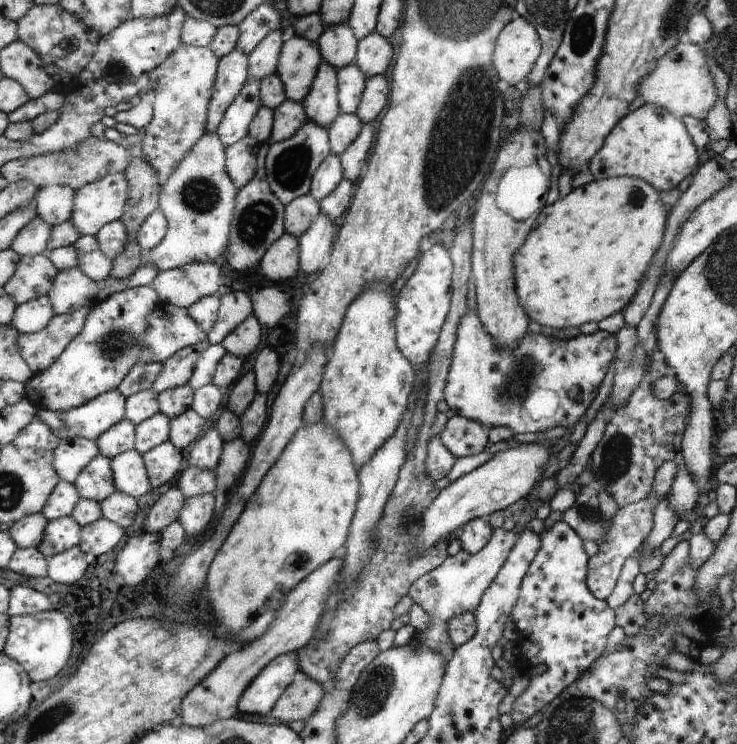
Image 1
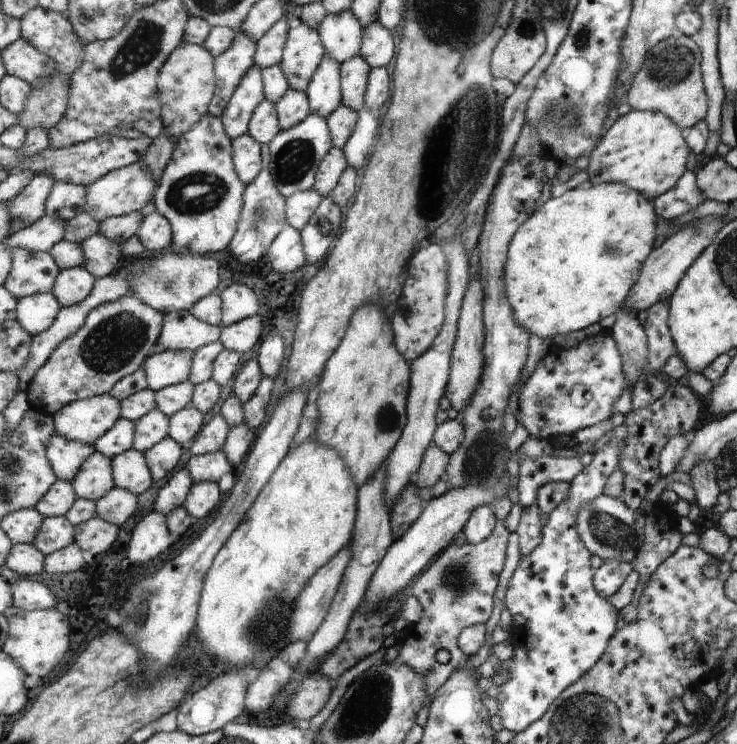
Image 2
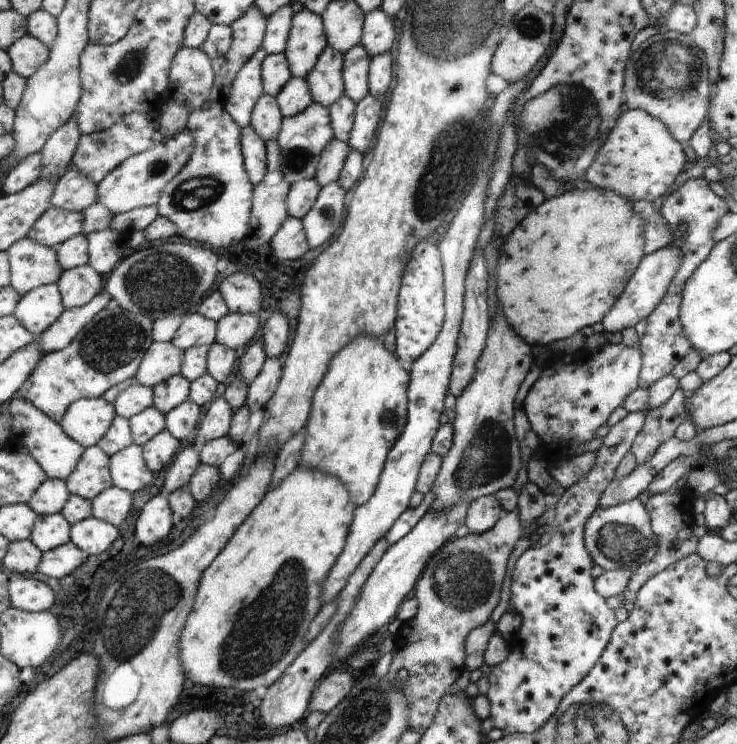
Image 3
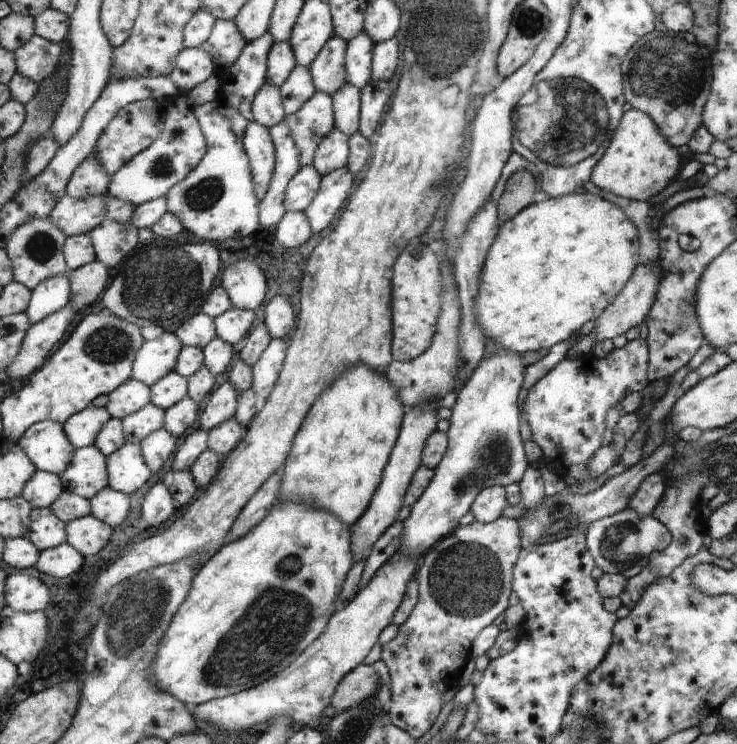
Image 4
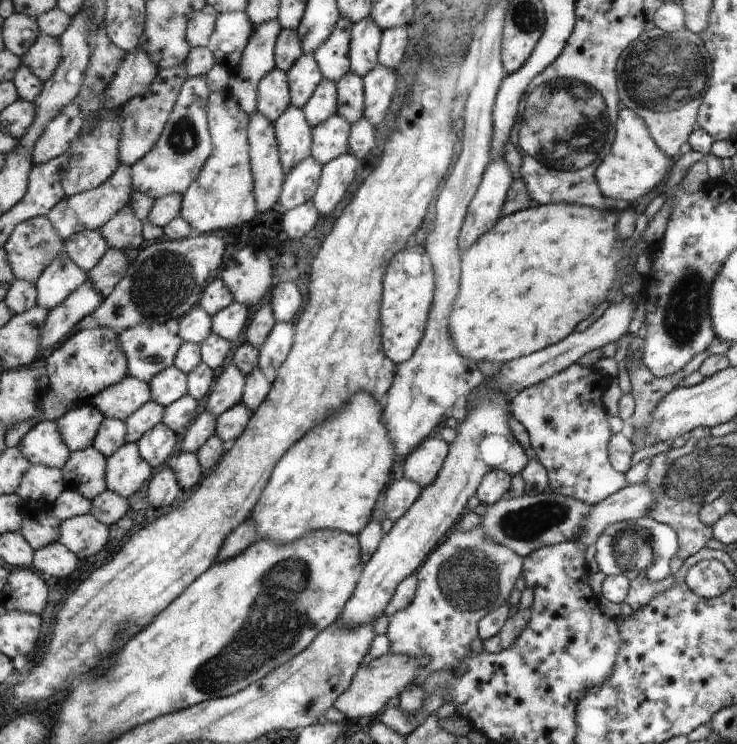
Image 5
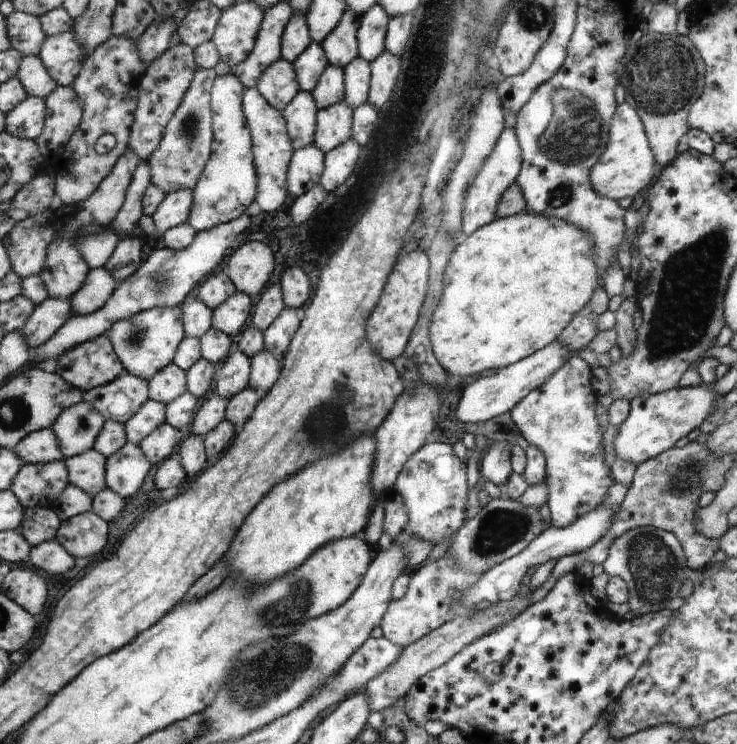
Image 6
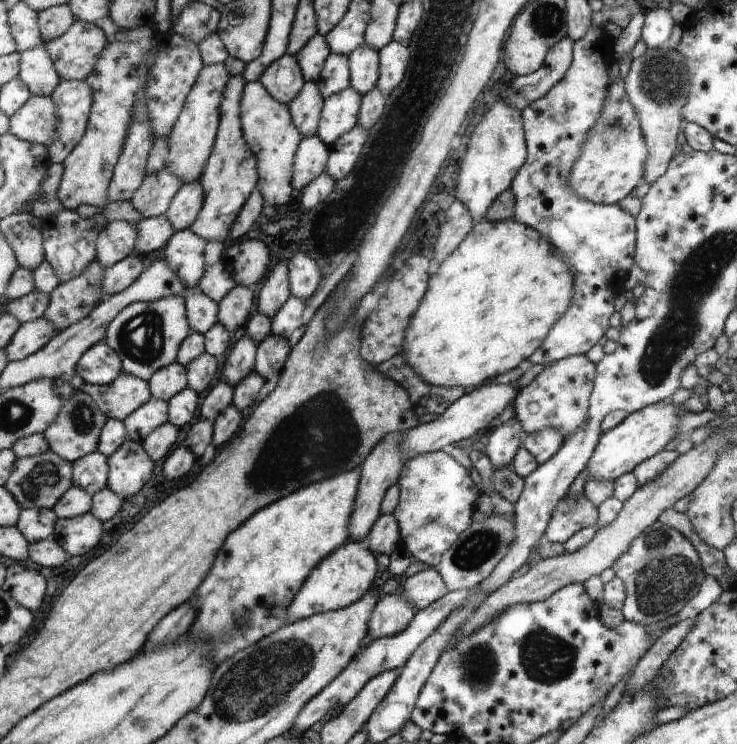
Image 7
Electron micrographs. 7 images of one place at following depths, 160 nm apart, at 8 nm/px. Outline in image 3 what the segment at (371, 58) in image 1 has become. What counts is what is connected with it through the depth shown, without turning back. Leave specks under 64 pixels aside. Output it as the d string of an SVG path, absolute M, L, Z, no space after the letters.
M380 8L364 16L364 36L361 45L365 46L370 58L386 54L396 40L396 30L390 17Z

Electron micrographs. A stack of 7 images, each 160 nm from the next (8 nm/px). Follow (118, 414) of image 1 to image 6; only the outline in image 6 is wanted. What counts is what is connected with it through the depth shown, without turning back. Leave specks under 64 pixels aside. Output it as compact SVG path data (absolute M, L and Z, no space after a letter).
M84 400L68 408L53 429L60 439L64 454L70 458L94 449L108 421L101 410Z

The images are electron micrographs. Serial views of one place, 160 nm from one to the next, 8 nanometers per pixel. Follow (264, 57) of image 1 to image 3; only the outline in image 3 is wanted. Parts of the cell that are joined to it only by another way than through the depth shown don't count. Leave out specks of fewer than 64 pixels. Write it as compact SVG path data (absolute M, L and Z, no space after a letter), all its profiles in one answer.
M288 4L279 8L272 16L267 18L261 48L264 49L268 55L280 54L285 51L292 15L294 13L292 5Z

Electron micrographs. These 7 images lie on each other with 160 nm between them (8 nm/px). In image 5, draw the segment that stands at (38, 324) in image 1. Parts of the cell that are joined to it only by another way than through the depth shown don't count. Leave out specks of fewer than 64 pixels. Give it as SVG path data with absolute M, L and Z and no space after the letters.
M65 250L60 260L50 265L37 282L38 306L52 312L89 279L89 273L78 266Z

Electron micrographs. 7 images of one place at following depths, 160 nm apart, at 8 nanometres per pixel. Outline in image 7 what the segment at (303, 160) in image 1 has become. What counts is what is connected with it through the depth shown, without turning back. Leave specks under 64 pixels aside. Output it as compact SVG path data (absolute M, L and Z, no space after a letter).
M337 54L330 55L322 69L321 78L316 83L325 99L348 89L351 86L349 57Z

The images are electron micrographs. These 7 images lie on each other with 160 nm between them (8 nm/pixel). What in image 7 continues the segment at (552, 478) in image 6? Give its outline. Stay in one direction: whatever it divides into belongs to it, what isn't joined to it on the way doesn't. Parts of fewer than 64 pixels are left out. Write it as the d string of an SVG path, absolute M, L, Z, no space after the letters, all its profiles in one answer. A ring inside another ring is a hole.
M586 356L566 357L540 372L522 388L514 401L515 418L521 424L523 436L554 429L564 435L565 444L565 440L577 433L589 416L594 380L594 364ZM585 494L578 500L566 495L554 510L543 538L551 543L563 544L582 529L596 525L598 511Z

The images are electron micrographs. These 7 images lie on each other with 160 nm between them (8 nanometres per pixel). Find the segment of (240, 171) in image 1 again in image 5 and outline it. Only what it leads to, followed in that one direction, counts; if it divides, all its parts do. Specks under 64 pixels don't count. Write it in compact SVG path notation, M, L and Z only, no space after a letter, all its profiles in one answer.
M252 114L249 116L248 139L257 212L268 212L278 202L280 186L286 176L274 123L263 114Z

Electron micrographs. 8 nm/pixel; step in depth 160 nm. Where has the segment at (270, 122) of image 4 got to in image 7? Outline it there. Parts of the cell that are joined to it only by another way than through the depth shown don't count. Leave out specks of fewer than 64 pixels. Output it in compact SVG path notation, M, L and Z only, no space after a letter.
M288 54L272 62L258 81L278 102L286 104L300 96L306 83L297 58Z

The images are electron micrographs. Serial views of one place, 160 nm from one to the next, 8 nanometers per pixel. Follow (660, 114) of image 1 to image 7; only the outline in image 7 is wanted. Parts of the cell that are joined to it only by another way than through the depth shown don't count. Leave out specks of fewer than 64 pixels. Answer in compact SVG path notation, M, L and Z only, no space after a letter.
M618 77L608 87L609 96L601 117L589 130L582 152L570 170L569 183L574 192L580 198L596 204L618 204L622 198L626 198L638 186L642 174L645 174L644 164L649 160L648 144L641 130L640 119L636 108L632 108L633 103L626 98L624 85Z

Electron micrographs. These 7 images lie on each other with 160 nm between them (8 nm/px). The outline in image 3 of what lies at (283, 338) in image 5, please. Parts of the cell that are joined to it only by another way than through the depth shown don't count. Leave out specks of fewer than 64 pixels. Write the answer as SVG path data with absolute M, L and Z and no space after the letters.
M265 359L264 368L261 373L249 384L245 405L249 411L258 412L268 406L270 398L273 397L281 380L280 361L278 359Z

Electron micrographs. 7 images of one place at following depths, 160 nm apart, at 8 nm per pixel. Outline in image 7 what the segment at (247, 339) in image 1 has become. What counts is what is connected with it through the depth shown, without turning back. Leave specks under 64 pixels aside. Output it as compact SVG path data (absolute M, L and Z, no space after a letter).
M236 284L232 292L220 302L217 318L234 333L256 312L258 311L254 310L252 288Z

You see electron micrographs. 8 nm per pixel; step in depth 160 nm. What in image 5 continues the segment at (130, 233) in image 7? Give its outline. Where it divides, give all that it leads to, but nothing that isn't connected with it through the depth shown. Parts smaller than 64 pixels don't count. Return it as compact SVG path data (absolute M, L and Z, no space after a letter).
M85 230L66 240L66 252L87 273L91 273L109 253L111 244L101 230Z

